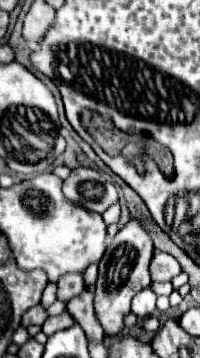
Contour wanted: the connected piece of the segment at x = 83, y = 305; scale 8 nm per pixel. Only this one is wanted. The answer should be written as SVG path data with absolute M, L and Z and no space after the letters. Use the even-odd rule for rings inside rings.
M85 289L81 295L77 295L77 299L69 301L67 313L75 319L77 325L81 325L81 329L87 333L87 337L91 337L95 341L105 339L105 331L101 331L101 323L97 323L97 313L93 311L93 293L91 291Z

